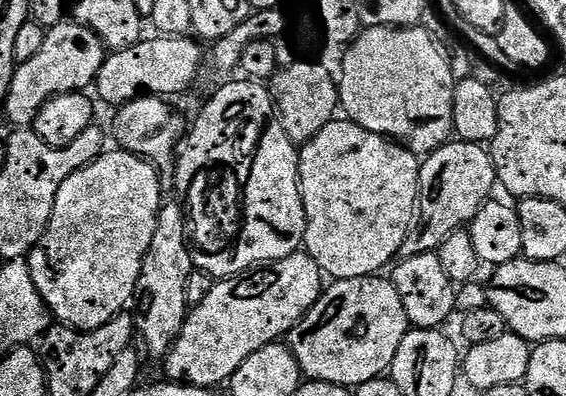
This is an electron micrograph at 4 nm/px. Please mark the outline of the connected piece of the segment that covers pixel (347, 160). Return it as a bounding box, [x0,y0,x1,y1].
[297,117,421,281]

